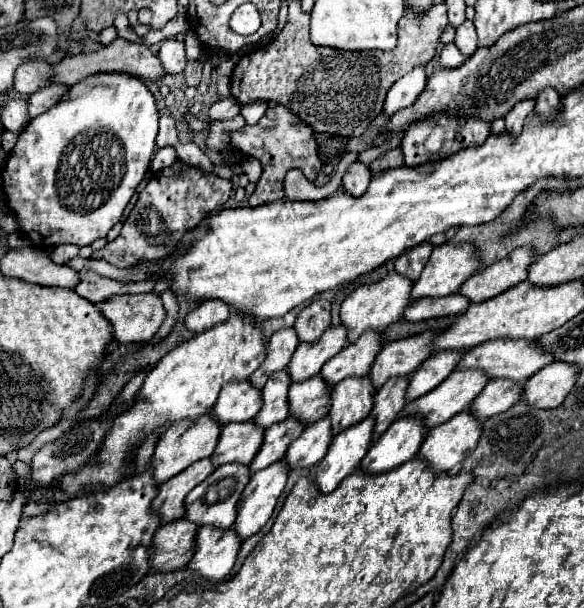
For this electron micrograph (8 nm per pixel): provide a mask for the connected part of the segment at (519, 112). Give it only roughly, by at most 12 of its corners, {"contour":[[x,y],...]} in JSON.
{"contour":[[519,101],[505,115],[505,133],[521,135],[535,101]]}

